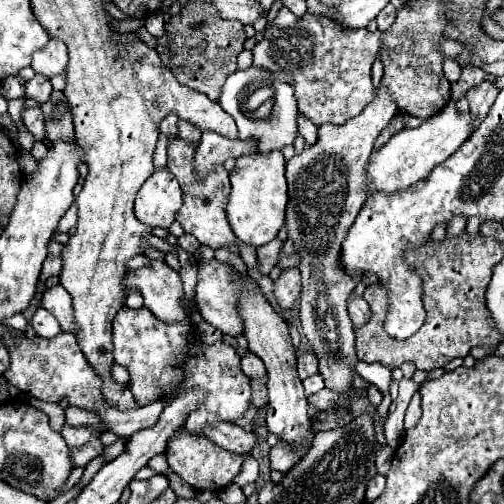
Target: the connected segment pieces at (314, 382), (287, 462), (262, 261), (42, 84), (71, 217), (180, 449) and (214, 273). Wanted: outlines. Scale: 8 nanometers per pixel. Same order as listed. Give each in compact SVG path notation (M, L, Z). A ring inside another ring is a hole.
M313 374L313 376L309 376L307 380L303 380L303 386L305 386L305 396L309 398L309 396L313 396L313 394L317 394L319 390L325 388L325 384L323 384L323 376L321 376L321 374Z
M279 442L277 446L271 448L271 470L279 470L279 472L289 472L291 466L297 462L297 454L291 452L291 448L287 448L287 444Z
M275 238L275 240L271 240L269 244L265 244L265 246L261 246L261 248L257 250L259 270L261 270L263 274L269 274L271 268L279 262L279 252L281 252L281 248L283 248L283 240Z
M35 74L29 82L25 82L25 98L33 98L39 104L47 102L51 92L53 92L51 82L45 76L41 76L41 74Z
M75 202L71 204L71 208L63 214L61 222L59 222L59 232L69 232L77 222L77 208L75 208Z
M183 430L179 436L173 436L167 442L165 456L167 456L171 470L175 474L179 474L187 484L191 484L197 492L203 492L203 490L219 492L221 488L229 486L233 482L233 478L239 474L241 464L243 464L243 456L227 452L225 448L213 444L209 438L199 436L199 434L191 434L187 430Z
M211 260L199 266L199 280L197 280L197 306L201 316L229 336L243 334L243 322L237 316L237 298L239 298L239 284L231 280L231 266Z

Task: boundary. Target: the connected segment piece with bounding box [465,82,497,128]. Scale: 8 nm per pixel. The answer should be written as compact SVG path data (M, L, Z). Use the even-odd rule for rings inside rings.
M481 82L477 84L475 88L469 88L465 98L469 100L469 106L471 106L471 114L475 116L475 128L485 120L491 104L495 102L497 98L497 88L493 82Z

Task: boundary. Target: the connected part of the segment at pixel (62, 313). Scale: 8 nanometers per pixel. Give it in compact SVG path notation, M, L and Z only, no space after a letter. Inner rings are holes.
M51 286L45 290L41 298L41 306L49 310L61 324L63 332L73 332L75 322L73 322L73 306L71 306L71 296L63 286Z

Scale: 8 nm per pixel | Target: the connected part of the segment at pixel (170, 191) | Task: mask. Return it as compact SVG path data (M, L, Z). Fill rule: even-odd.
M167 168L155 170L145 184L139 188L135 198L137 218L155 228L169 228L175 222L175 214L183 204L183 192L179 182L169 174Z

